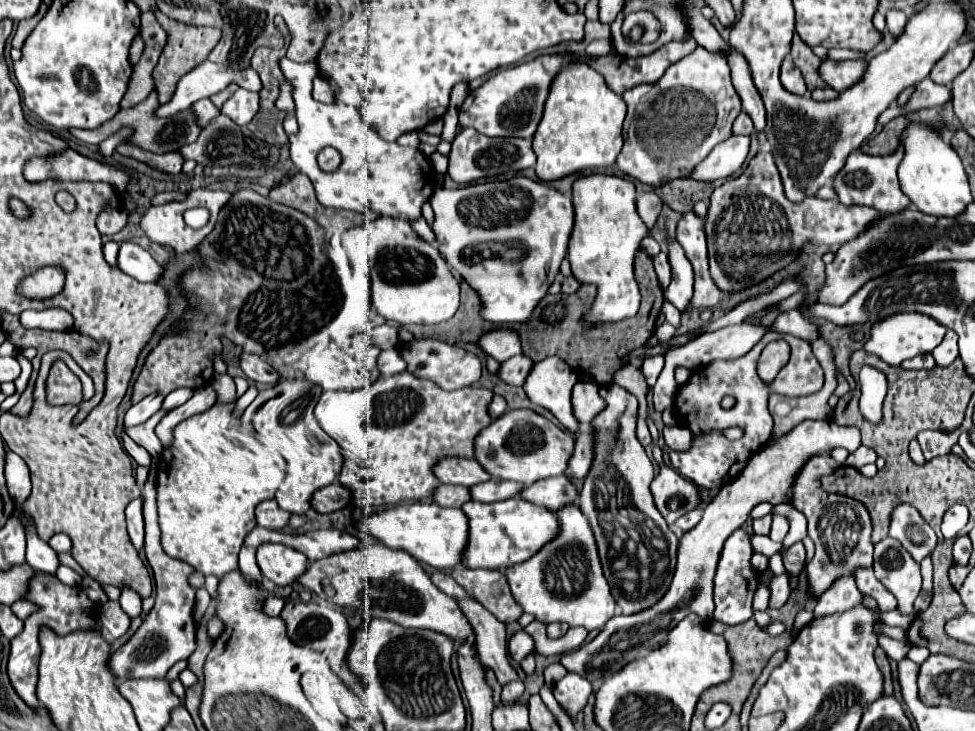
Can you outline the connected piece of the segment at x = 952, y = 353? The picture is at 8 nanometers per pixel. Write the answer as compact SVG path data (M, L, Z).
M947 331L945 339L941 341L941 345L935 347L933 357L935 357L937 365L951 365L951 363L959 357L959 351L957 351L957 335L955 335L955 331Z

